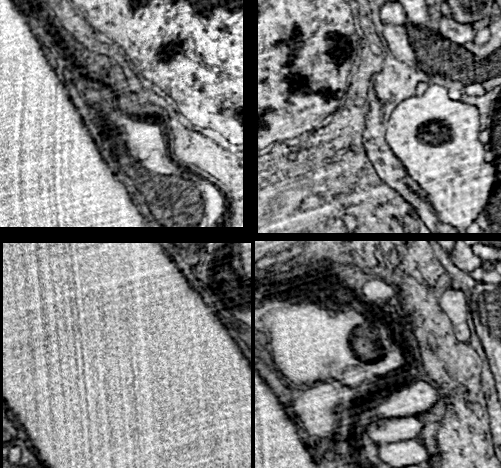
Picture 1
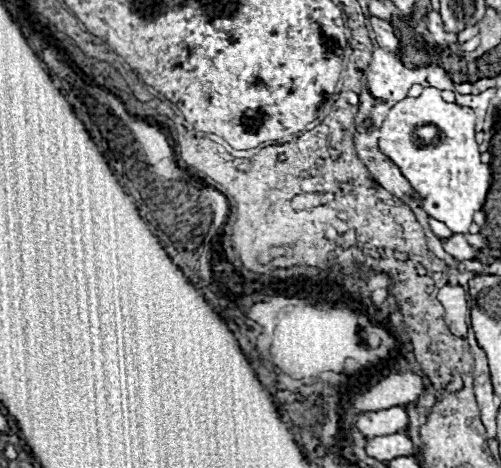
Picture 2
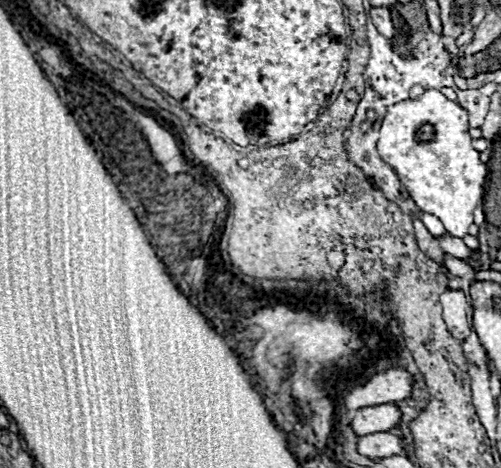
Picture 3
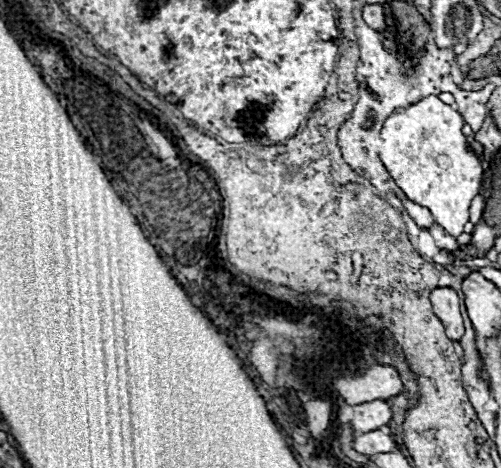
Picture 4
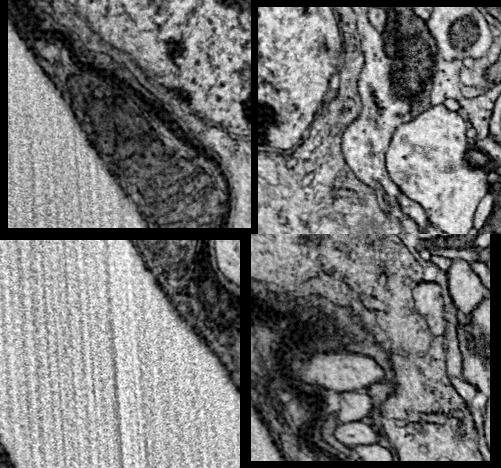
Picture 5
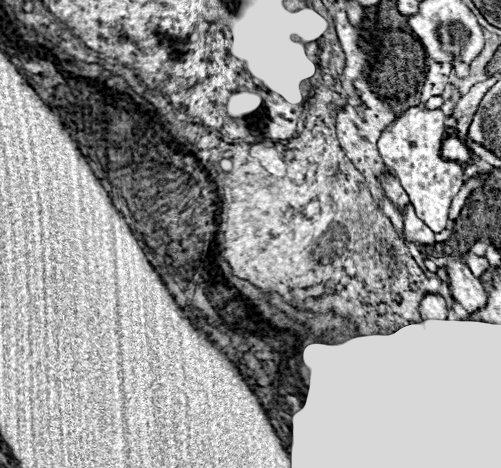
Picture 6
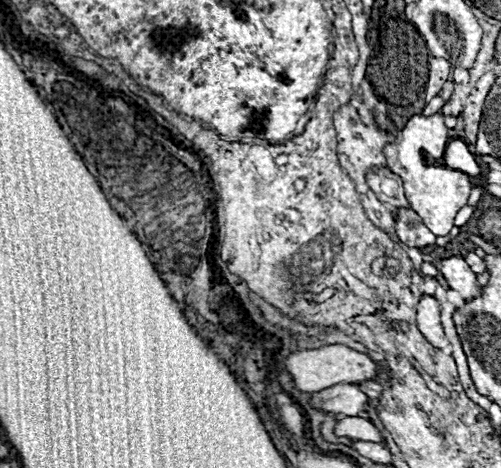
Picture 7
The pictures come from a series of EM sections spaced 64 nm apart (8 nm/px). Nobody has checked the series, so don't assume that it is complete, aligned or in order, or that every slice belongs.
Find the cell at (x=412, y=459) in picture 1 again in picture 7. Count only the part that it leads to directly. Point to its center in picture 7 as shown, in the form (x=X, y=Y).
(x=353, y=428)

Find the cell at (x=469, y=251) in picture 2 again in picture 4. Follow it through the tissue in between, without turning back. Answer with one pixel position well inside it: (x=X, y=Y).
(x=447, y=243)

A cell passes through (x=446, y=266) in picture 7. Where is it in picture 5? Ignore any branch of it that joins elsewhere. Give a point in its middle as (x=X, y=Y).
(x=464, y=286)

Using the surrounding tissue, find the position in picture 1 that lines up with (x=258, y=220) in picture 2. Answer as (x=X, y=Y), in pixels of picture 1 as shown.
(x=263, y=221)

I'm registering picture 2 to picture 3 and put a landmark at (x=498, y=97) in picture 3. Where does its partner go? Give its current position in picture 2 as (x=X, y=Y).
(x=497, y=101)

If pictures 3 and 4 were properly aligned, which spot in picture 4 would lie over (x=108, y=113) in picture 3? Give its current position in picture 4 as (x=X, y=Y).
(x=107, y=115)

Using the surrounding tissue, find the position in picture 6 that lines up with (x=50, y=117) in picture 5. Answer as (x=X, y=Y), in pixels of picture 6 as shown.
(x=42, y=126)

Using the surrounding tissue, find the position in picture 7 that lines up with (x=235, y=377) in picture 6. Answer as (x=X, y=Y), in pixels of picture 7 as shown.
(x=231, y=375)

